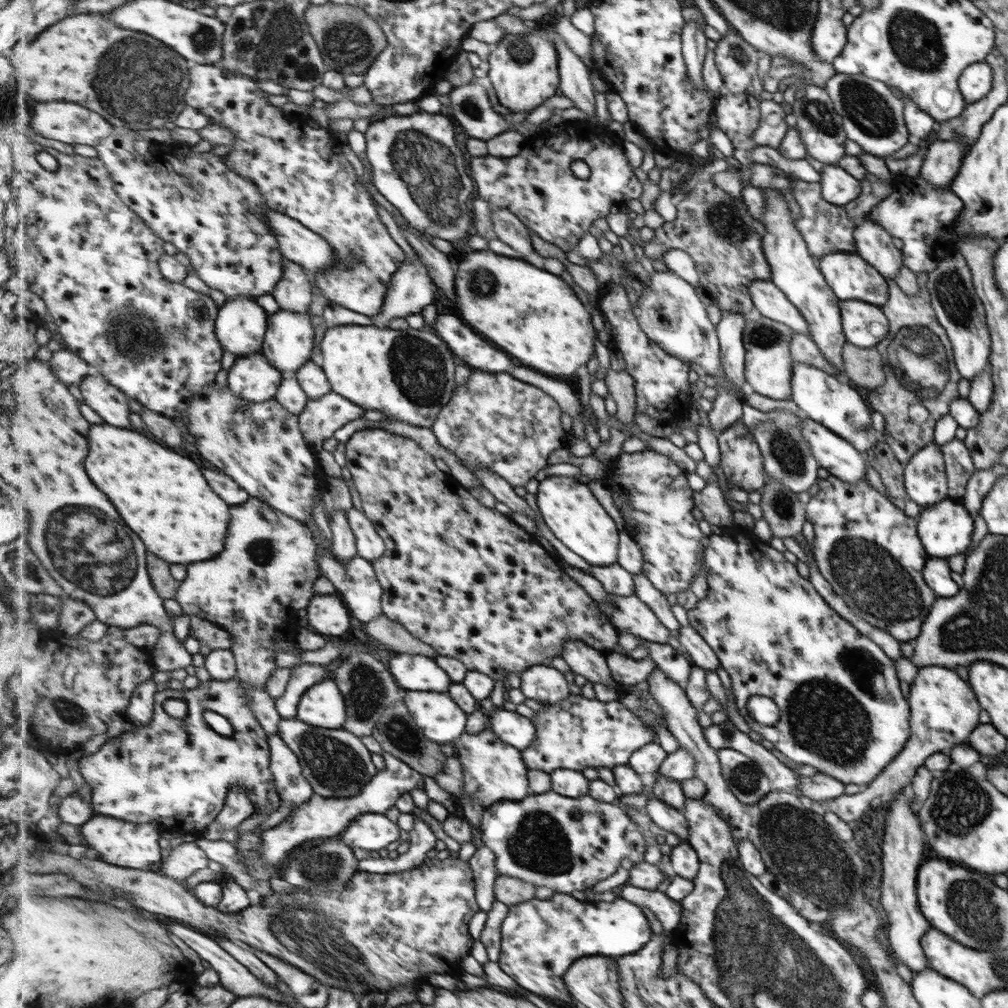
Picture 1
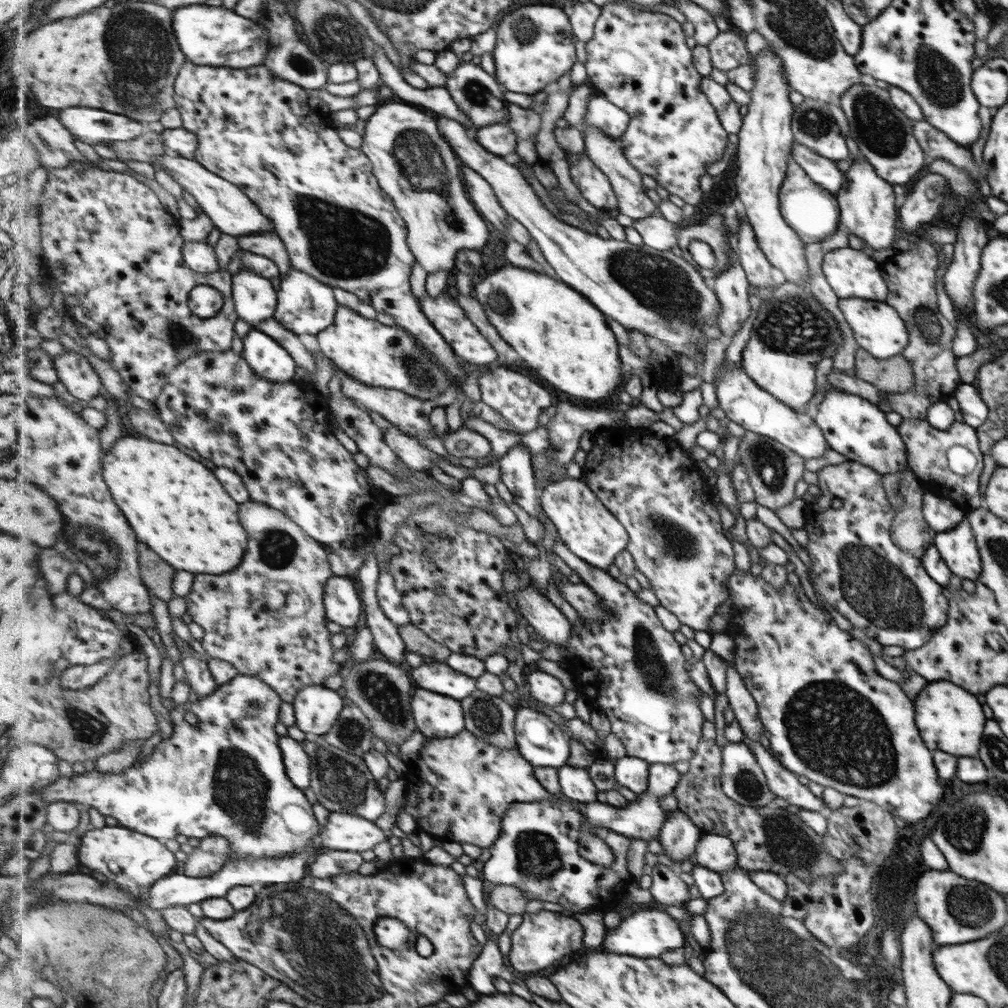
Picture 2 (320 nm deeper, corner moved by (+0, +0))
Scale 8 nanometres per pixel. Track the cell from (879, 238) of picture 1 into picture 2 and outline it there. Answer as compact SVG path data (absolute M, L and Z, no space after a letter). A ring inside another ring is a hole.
M861 154L850 161L847 171L842 173L841 186L837 190L837 208L839 211L838 222L841 222L847 233L860 238L871 250L885 251L892 246L897 238L894 228L898 220L896 206L893 202L891 183L879 178L875 169L871 167Z

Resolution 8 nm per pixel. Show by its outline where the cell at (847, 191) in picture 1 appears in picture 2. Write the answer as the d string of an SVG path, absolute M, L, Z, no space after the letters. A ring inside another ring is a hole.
M793 143L793 156L790 158L797 163L809 180L831 194L841 186L842 172L836 168L835 161L819 156L799 143Z

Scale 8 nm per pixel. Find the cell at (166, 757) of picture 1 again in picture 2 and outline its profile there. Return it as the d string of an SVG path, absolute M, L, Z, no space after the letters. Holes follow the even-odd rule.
M239 674L220 685L213 695L171 710L169 716L174 723L173 733L169 739L155 746L148 759L136 762L121 774L93 769L82 775L62 776L43 792L33 793L51 803L67 801L94 807L100 814L114 817L123 827L163 841L175 838L177 834L198 839L224 836L231 843L232 858L280 858L303 853L313 845L322 826L317 820L314 805L307 800L303 789L297 788L289 778L284 763L280 736L275 732L275 726L280 723L282 702L277 691L264 680ZM253 700L259 702L257 716L247 715L247 708ZM187 712L196 715L198 725L187 724Z

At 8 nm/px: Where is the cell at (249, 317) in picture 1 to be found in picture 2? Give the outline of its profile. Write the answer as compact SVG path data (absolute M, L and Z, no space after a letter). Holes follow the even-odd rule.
M240 269L232 276L232 289L236 311L252 326L252 330L260 322L275 316L279 292L272 279L255 271Z

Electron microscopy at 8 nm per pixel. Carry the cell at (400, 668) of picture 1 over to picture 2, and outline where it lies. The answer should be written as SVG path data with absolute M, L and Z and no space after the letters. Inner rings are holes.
M428 661L419 668L413 667L411 677L417 687L441 692L457 700L478 690L478 679L451 668L446 662Z

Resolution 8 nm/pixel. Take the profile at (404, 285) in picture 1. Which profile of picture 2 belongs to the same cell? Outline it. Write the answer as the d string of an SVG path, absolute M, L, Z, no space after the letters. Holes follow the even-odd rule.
M406 102L382 103L376 106L376 111L366 122L366 131L361 144L363 152L372 161L381 188L389 193L394 200L400 215L408 224L407 240L416 256L428 273L438 270L456 270L458 252L461 250L481 250L487 246L491 232L482 214L469 200L466 184L461 178L461 164L455 150L449 146L449 141L441 133L439 123L425 112L417 110L417 106L409 106Z

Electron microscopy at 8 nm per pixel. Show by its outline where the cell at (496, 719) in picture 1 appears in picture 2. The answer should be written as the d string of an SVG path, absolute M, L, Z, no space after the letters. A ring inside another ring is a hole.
M521 704L517 708L515 730L520 753L534 767L567 766L570 737L544 713Z

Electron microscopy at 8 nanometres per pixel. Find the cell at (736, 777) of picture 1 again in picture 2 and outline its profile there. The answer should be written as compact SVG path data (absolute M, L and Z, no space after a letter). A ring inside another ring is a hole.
M730 742L722 748L722 784L724 792L744 807L762 807L772 802L774 793L768 788L764 772L745 743Z

